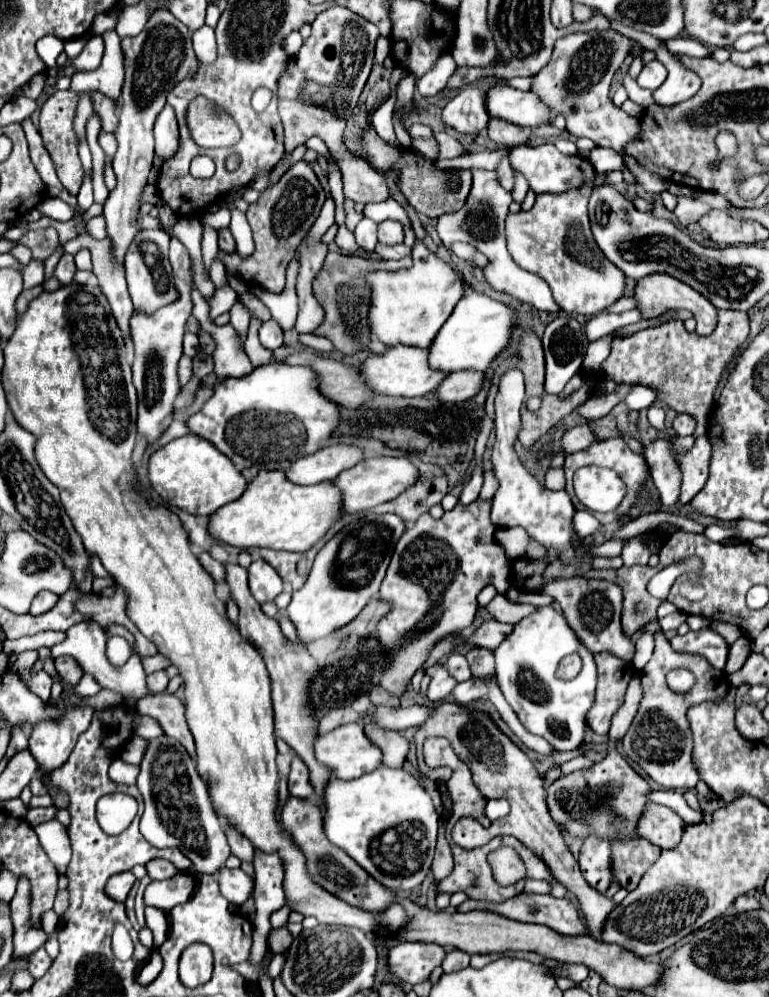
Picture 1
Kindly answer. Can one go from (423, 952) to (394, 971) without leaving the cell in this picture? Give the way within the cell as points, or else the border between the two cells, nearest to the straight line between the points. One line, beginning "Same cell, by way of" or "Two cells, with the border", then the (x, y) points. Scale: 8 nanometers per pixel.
Same cell, by way of (410, 961)

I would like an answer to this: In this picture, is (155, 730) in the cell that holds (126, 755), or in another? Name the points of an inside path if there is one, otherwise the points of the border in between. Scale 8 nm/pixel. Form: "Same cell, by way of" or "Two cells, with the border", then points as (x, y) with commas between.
Two cells, with the border (135, 734), (139, 737), (144, 737), (145, 739), (147, 739), (148, 742)

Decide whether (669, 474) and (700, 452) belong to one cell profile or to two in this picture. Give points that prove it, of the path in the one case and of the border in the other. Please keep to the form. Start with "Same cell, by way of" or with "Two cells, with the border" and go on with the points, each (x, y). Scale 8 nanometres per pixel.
Two cells, with the border (670, 510), (678, 499), (682, 477), (680, 467), (674, 457)

